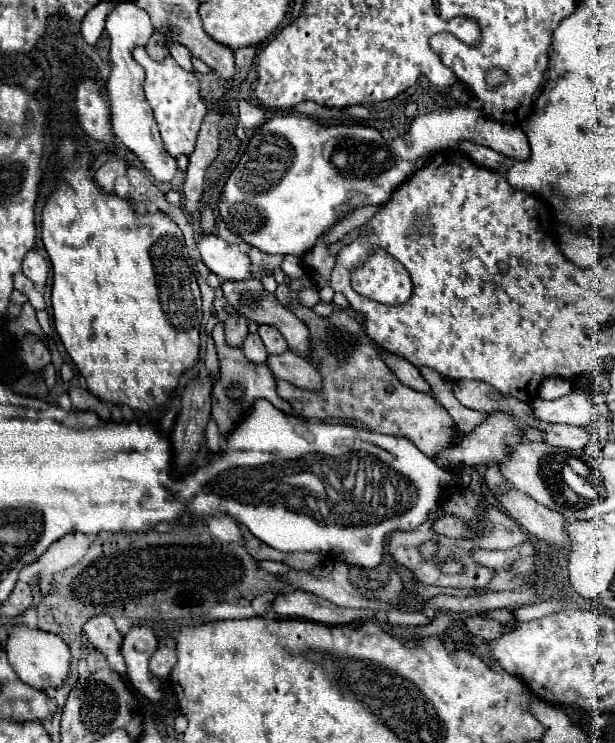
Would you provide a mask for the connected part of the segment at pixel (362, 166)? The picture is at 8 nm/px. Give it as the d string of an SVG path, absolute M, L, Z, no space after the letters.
M467 105L427 111L411 121L409 131L403 137L395 139L385 139L377 129L365 125L327 127L319 125L315 119L309 117L281 115L263 123L255 131L255 137L251 137L243 157L239 159L237 167L231 171L223 187L219 199L221 217L227 223L227 229L239 235L245 243L265 253L295 253L301 257L345 213L365 205L383 205L391 197L391 193L407 179L407 175L413 173L413 167L423 155L429 155L437 149L455 149L461 141L475 141L513 159L529 157L529 143L519 127L495 121L487 117L481 109L471 109Z

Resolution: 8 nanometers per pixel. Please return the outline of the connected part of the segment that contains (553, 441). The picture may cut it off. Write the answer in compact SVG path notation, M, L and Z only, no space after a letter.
M537 425L537 429L545 431L545 443L553 447L565 447L573 451L583 451L591 441L591 431L587 427L573 425Z

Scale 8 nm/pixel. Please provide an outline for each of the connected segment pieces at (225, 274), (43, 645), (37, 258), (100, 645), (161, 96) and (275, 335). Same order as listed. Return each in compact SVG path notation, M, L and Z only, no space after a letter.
M209 233L197 245L203 263L221 279L243 281L251 277L251 259L237 245L229 245L221 237Z
M13 625L13 631L9 633L7 643L5 643L5 653L9 657L9 665L19 675L19 679L35 689L57 687L69 675L69 657L71 657L69 647L55 633L31 629L27 625Z
M29 251L23 259L23 275L29 277L35 285L43 285L47 281L47 263L37 251Z
M97 615L97 617L91 617L91 621L87 621L87 625L83 629L85 629L87 639L95 645L95 649L107 657L109 667L113 671L125 675L127 669L125 669L125 661L121 655L123 635L117 631L113 619L107 615Z
M143 47L133 49L133 59L145 69L145 99L149 101L155 121L161 131L161 139L169 155L179 157L179 155L191 155L195 149L195 139L199 125L207 113L205 103L199 97L199 81L195 73L185 72L169 55L163 61L153 61Z
M259 325L259 335L267 347L269 353L285 353L289 349L287 341L279 331L273 329L273 325Z

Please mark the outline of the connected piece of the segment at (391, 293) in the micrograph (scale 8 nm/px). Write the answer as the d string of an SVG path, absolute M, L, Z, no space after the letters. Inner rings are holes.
M381 249L351 273L351 285L363 297L393 305L409 301L413 291L407 269Z

